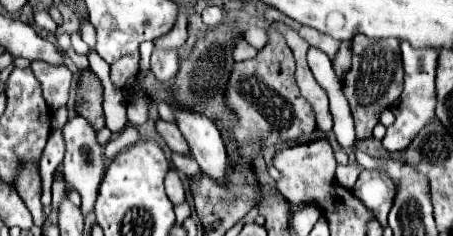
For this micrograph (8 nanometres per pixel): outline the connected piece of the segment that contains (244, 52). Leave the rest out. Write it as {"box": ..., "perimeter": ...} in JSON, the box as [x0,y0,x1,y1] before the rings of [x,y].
{"box":[233,41,257,62],"perimeter":[[[239,41],[237,47],[233,47],[233,58],[236,62],[251,59],[255,53],[257,53],[257,49],[253,45],[249,45],[247,41]]]}

